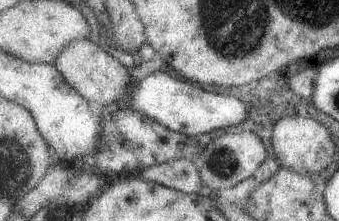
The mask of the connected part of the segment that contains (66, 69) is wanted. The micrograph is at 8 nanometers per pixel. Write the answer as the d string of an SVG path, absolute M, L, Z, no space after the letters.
M74 39L56 59L55 66L62 76L76 89L86 100L97 101L102 106L114 104L122 95L129 93L134 84L128 67L124 67L114 55L104 51L98 43L92 43L88 39Z

